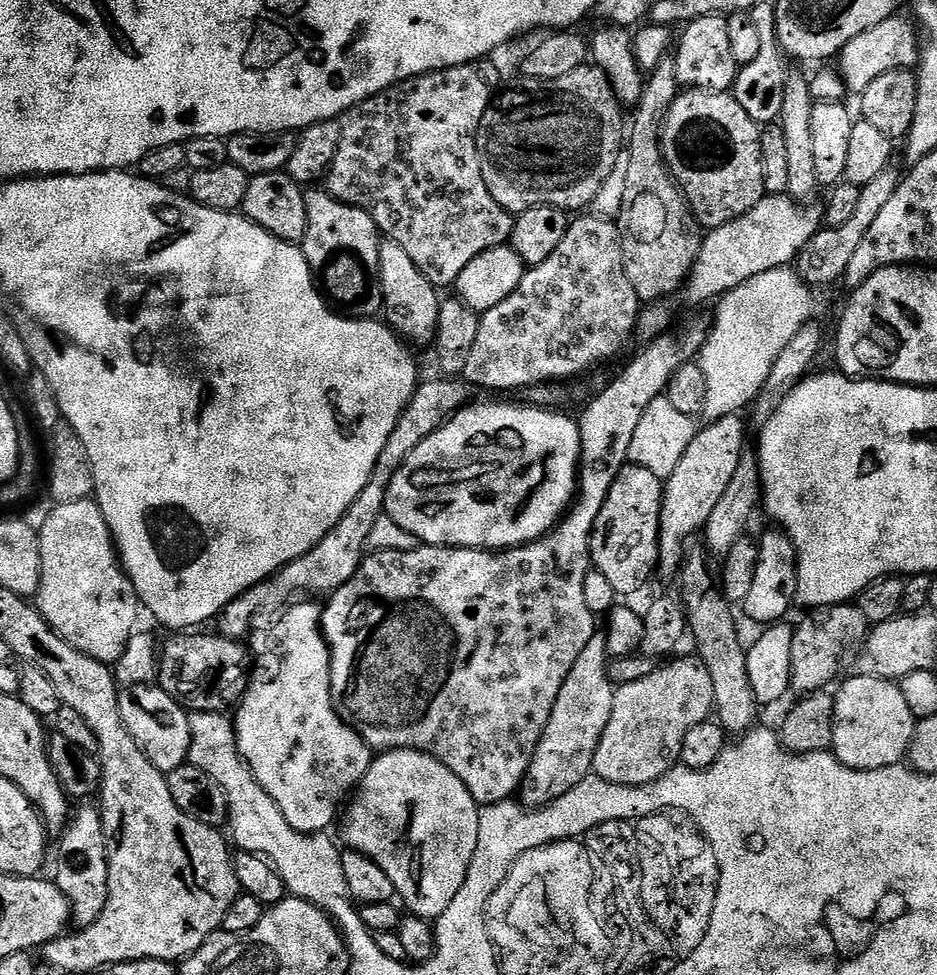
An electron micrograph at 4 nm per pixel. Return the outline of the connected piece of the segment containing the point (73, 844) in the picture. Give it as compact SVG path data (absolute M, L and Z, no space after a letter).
M84 802L80 809L73 811L70 816L71 823L65 827L60 840L60 861L56 864L56 876L54 882L58 890L68 899L68 905L72 907L71 923L77 929L90 926L106 910L108 901L108 847L106 846L106 834L100 821L100 809L95 803Z

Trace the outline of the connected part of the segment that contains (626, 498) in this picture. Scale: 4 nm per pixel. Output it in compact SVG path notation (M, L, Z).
M629 463L614 478L614 486L610 486L610 494L606 494L606 502L602 502L602 510L598 514L598 522L594 522L594 530L590 538L592 551L592 568L603 574L614 586L617 597L632 596L640 592L648 584L652 571L657 571L660 562L660 511L664 501L664 485L658 477L650 474L642 466Z

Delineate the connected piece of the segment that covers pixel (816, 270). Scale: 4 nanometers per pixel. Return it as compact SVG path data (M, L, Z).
M890 166L882 170L882 174L877 174L872 181L866 182L858 194L858 206L842 226L821 227L819 232L802 246L800 255L794 261L794 271L804 279L805 284L817 286L816 284L832 284L843 281L846 270L850 266L850 257L858 250L862 238L866 238L866 230L870 230L870 225L874 223L874 218L882 211L882 206L894 198L894 190L900 184L902 172L896 166Z

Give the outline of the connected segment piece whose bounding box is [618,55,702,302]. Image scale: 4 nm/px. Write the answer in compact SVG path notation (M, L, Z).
M664 56L647 73L641 98L634 105L636 117L630 120L630 143L626 148L630 167L626 169L626 190L622 193L618 227L626 274L642 302L660 302L668 298L664 296L675 292L677 295L683 289L698 258L702 239L700 223L673 180L660 149L660 130L681 91L675 59Z

